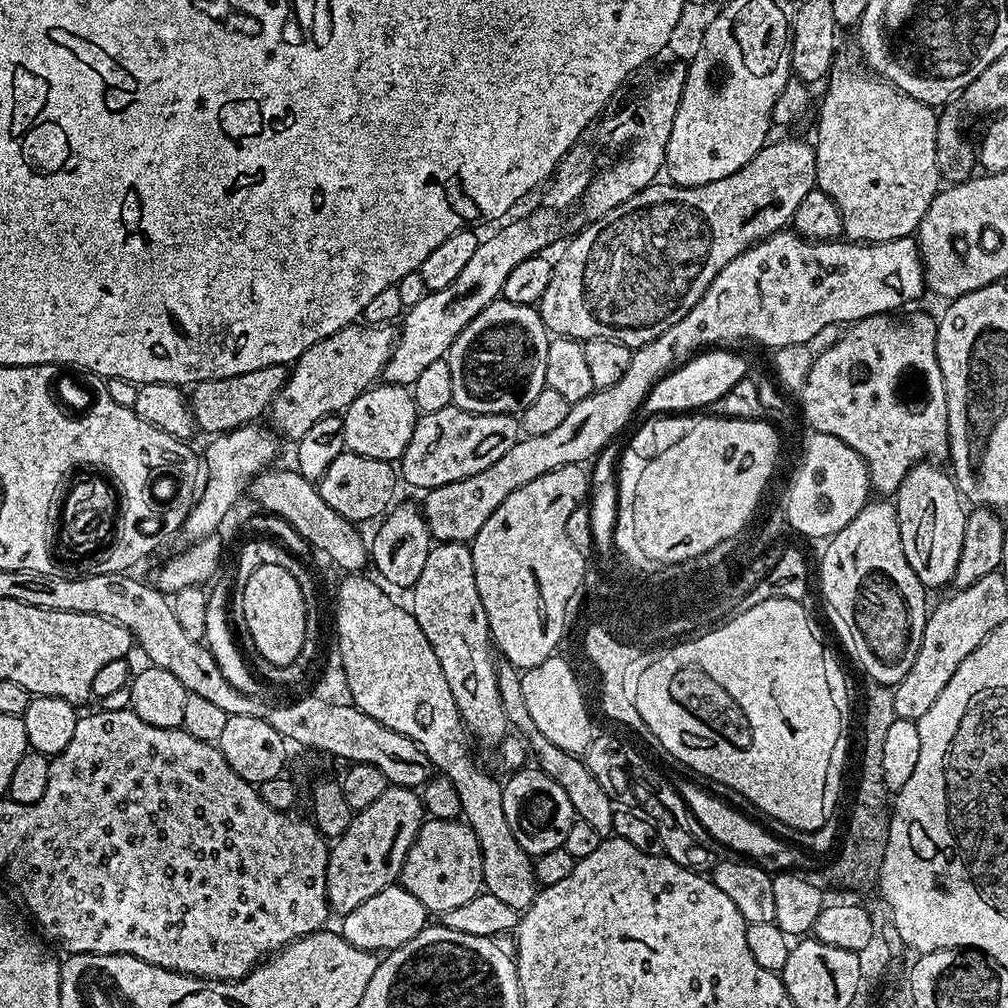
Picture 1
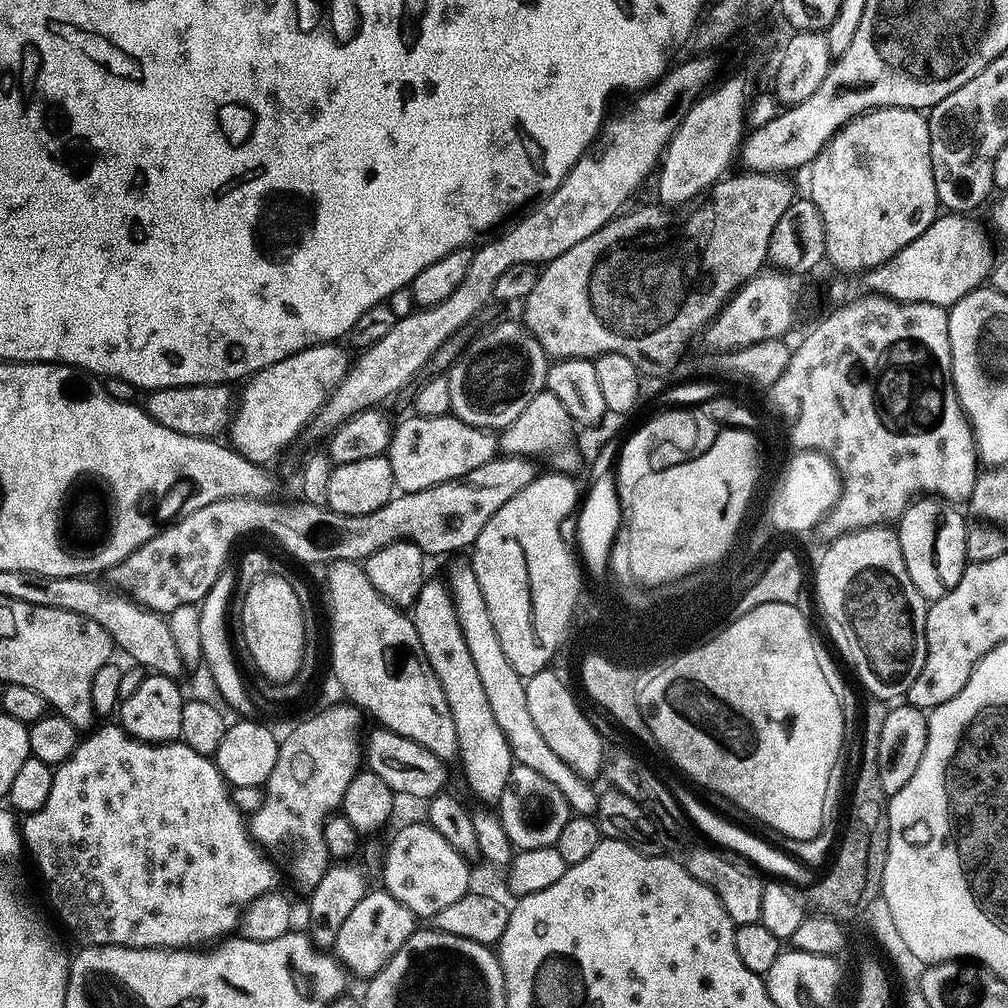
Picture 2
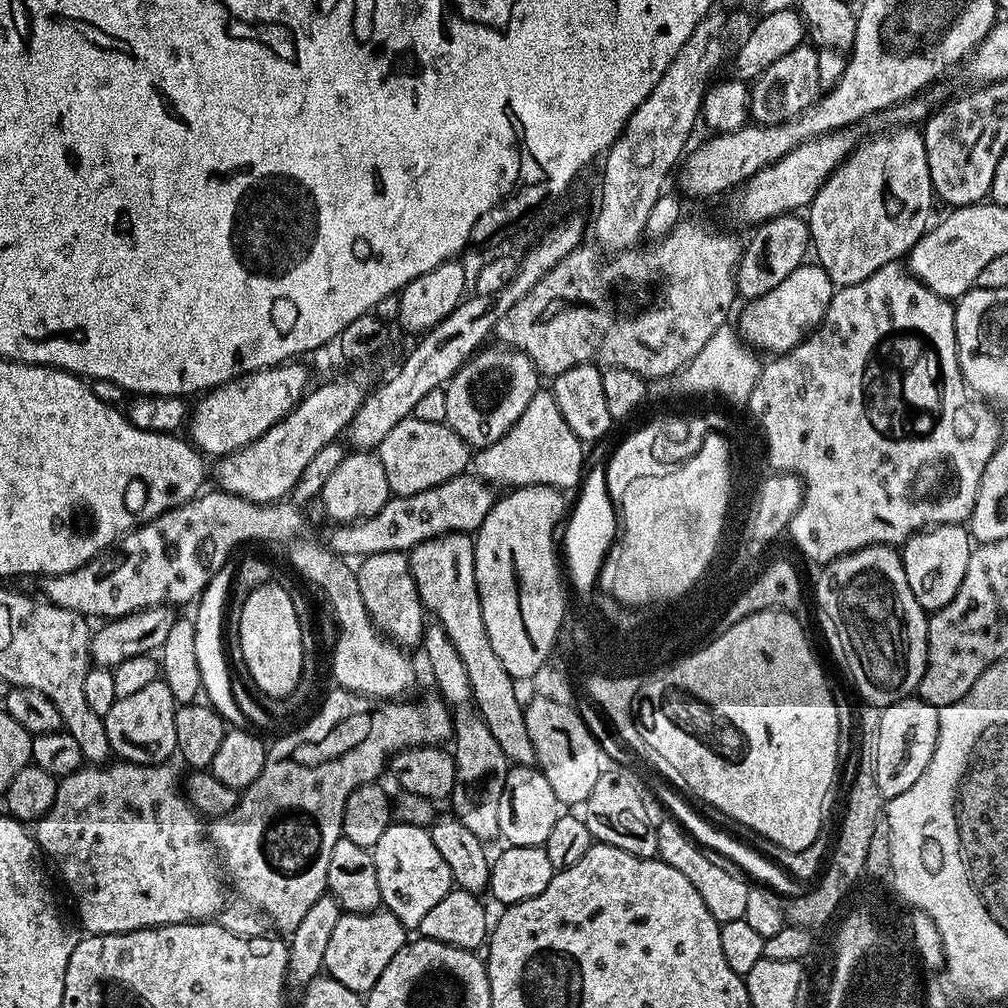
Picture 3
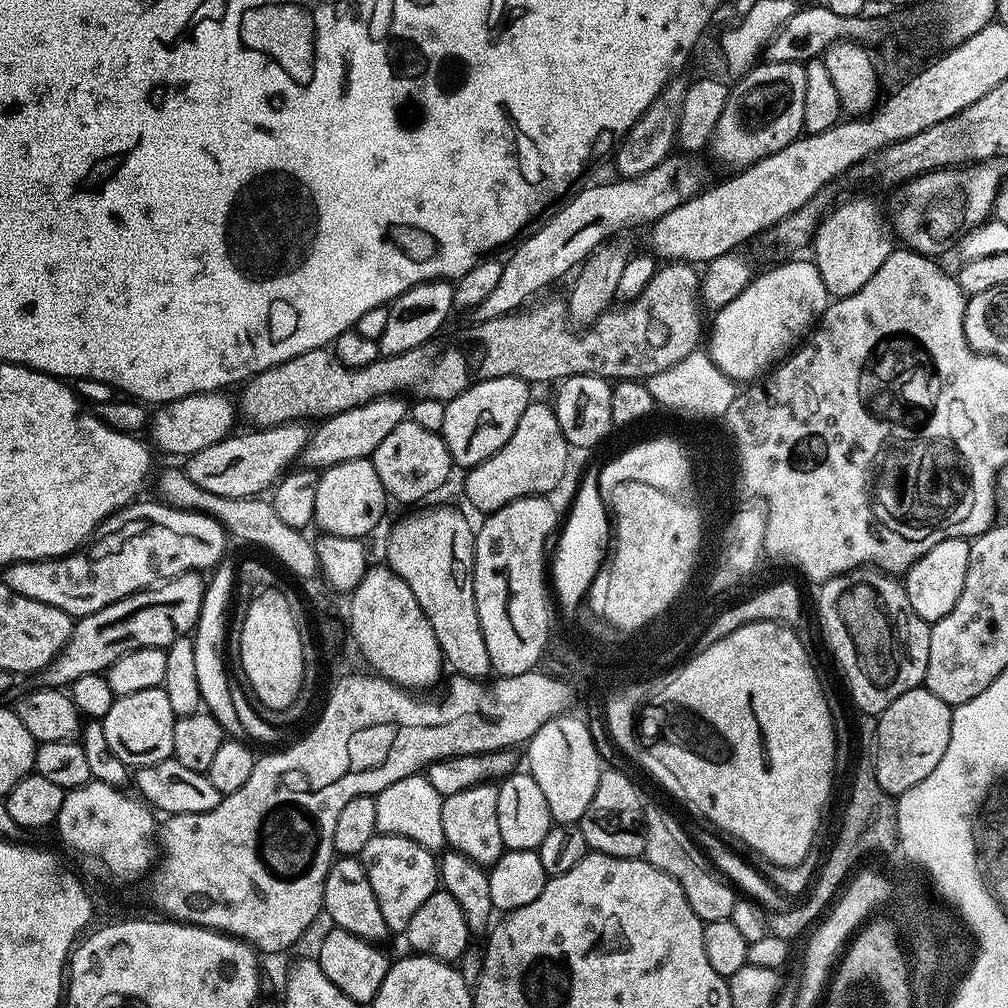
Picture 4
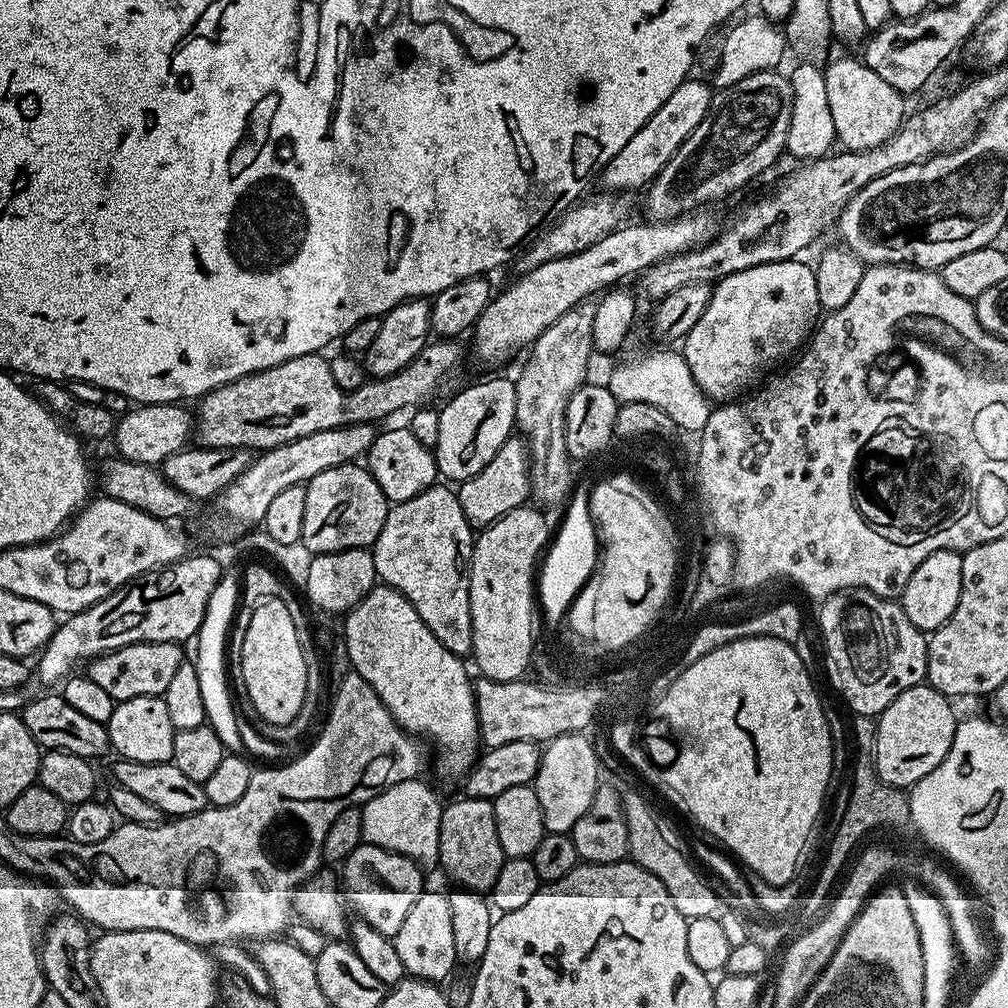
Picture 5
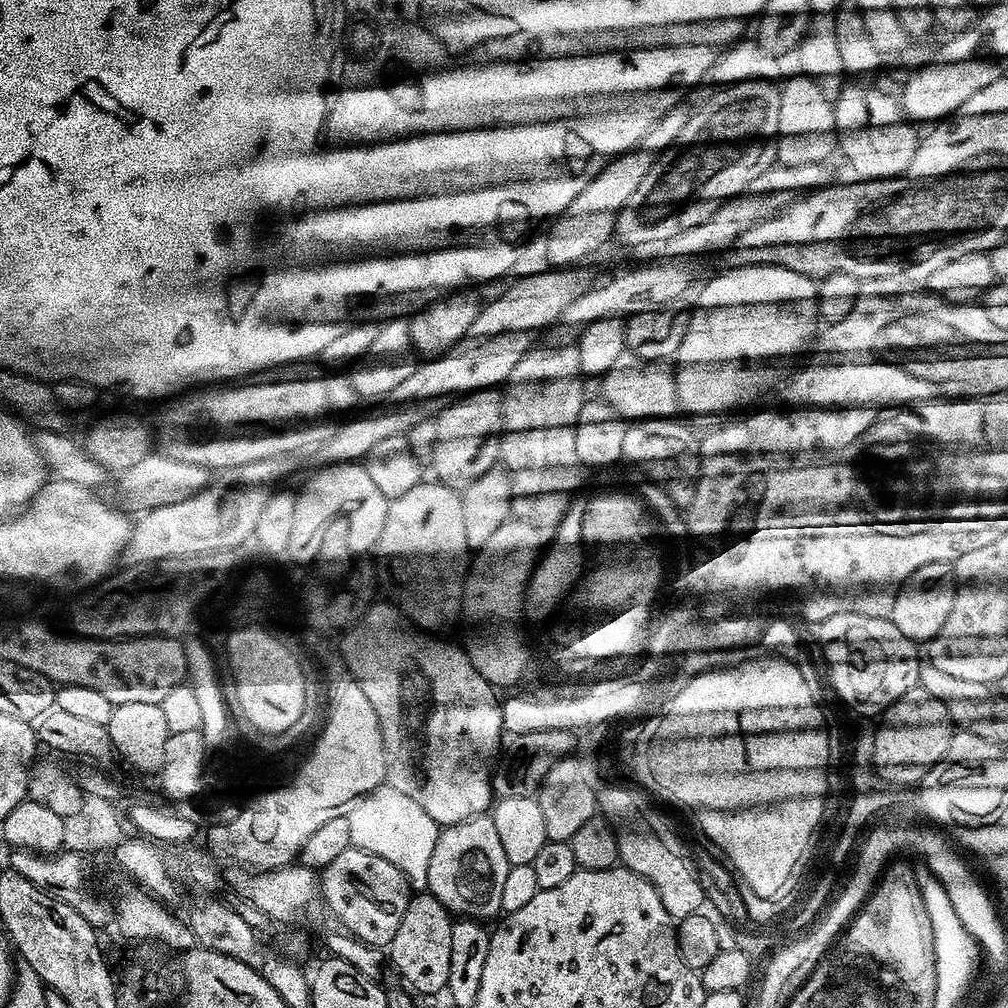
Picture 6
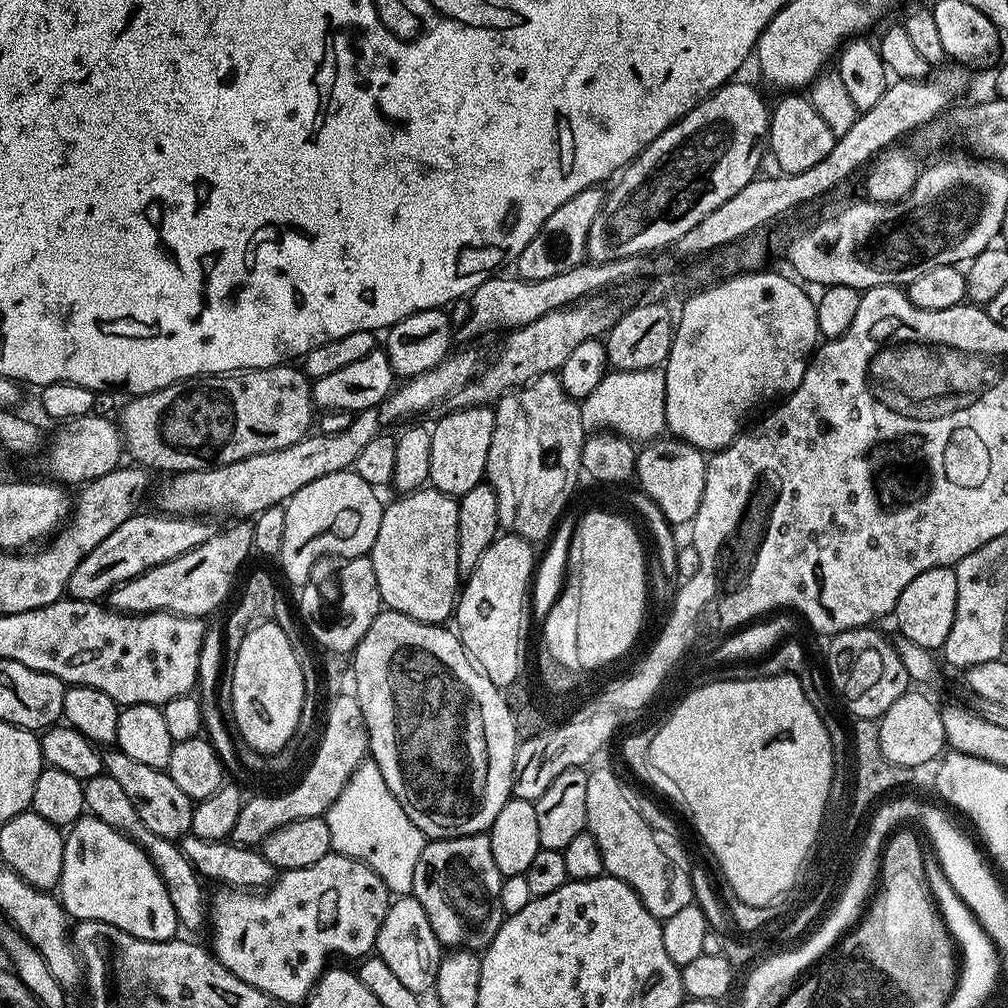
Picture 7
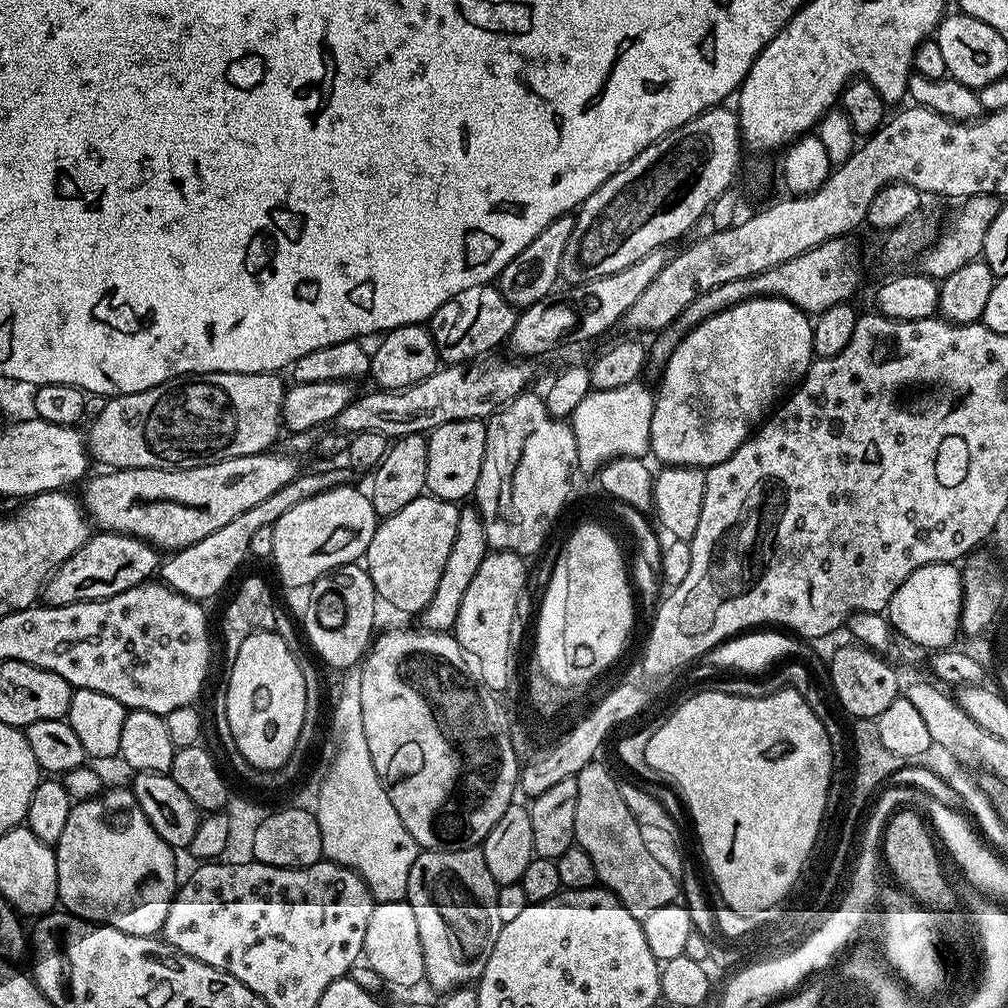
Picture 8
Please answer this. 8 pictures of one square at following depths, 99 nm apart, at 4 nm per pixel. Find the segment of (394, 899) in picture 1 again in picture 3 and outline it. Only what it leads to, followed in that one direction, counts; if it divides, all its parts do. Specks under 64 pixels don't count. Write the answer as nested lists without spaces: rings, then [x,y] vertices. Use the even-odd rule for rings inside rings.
[[[387,910],[344,912],[338,918],[330,934],[330,942],[326,945],[323,971],[342,982],[346,990],[366,994],[374,982],[382,978],[382,970],[390,966],[390,958],[394,958],[394,954],[398,954],[409,939],[409,929],[404,928],[402,922],[398,922],[398,918]]]

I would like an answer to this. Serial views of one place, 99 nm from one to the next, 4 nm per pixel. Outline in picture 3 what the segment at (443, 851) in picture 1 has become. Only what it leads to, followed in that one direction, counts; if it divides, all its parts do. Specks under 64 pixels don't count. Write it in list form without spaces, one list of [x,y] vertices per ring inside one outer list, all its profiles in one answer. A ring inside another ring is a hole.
[[[393,822],[370,851],[374,858],[374,871],[378,873],[381,905],[394,914],[394,918],[398,918],[398,922],[402,922],[404,928],[419,929],[422,918],[426,918],[428,911],[438,902],[442,902],[442,898],[446,898],[446,894],[454,887],[451,870],[434,844],[429,829],[422,825]]]

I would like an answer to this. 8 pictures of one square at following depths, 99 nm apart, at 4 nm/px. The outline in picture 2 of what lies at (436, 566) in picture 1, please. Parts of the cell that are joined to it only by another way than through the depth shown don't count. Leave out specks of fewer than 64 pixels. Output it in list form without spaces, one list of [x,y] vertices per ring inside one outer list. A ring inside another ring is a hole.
[[[425,579],[422,590],[418,590],[418,598],[412,604],[410,615],[414,630],[418,630],[418,642],[422,642],[426,662],[430,662],[438,682],[442,682],[442,694],[446,694],[450,714],[454,714],[458,762],[464,766],[464,776],[481,805],[499,805],[502,790],[506,790],[506,782],[514,766],[512,751],[506,742],[506,734],[502,734],[490,710],[486,690],[478,678],[474,658],[470,658],[470,646],[466,646],[466,638],[452,601],[452,591],[447,583],[443,579]]]

